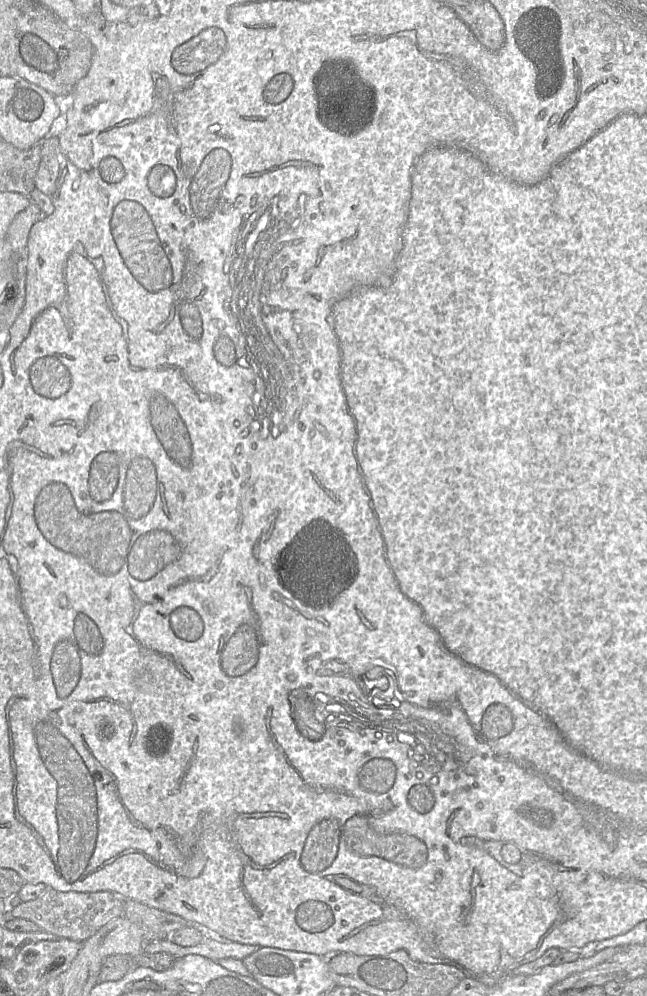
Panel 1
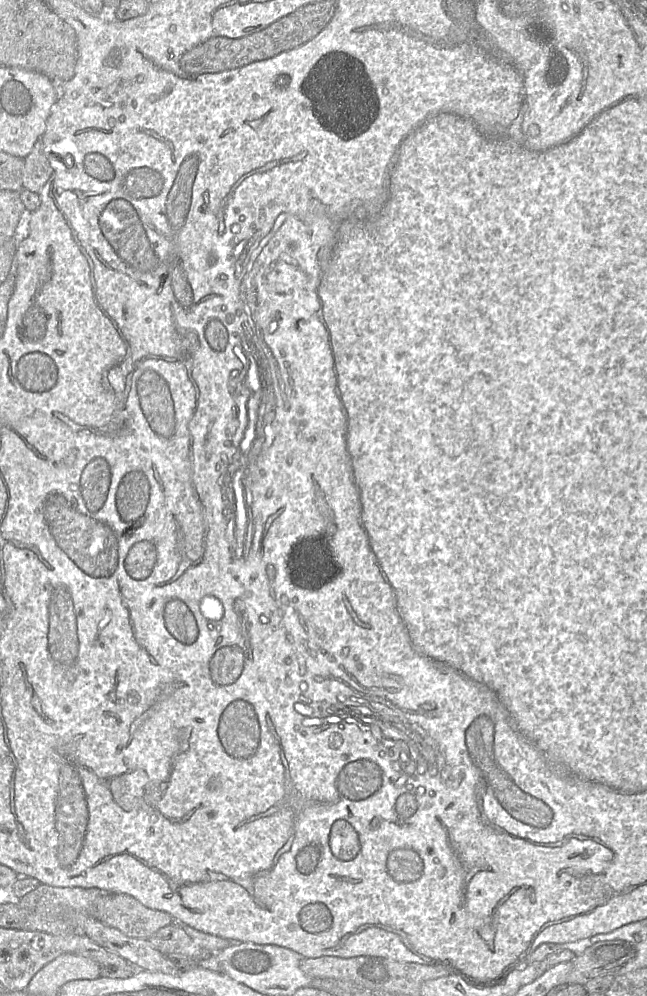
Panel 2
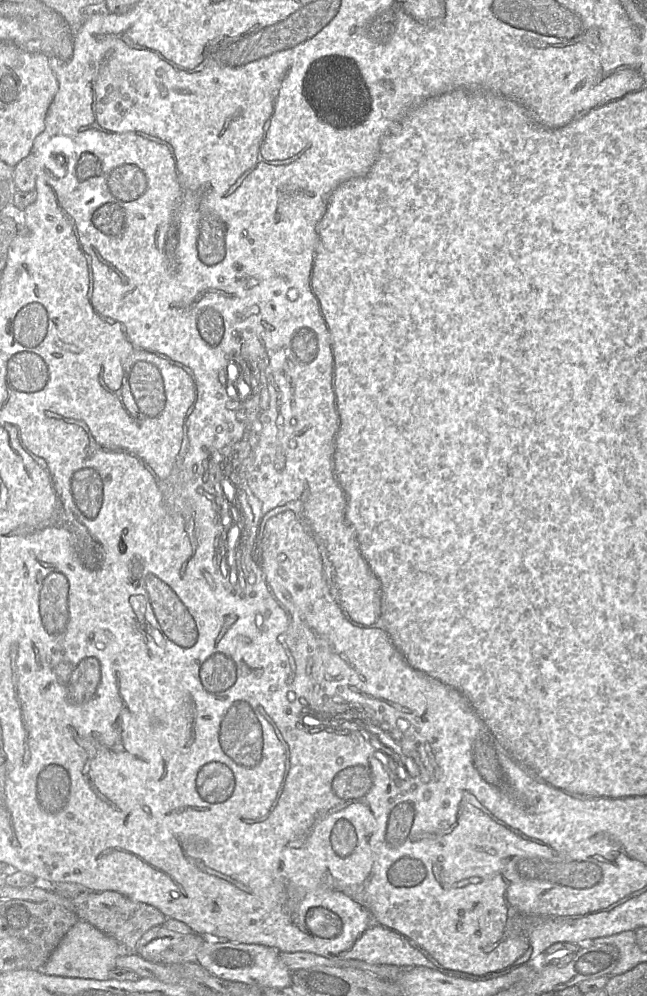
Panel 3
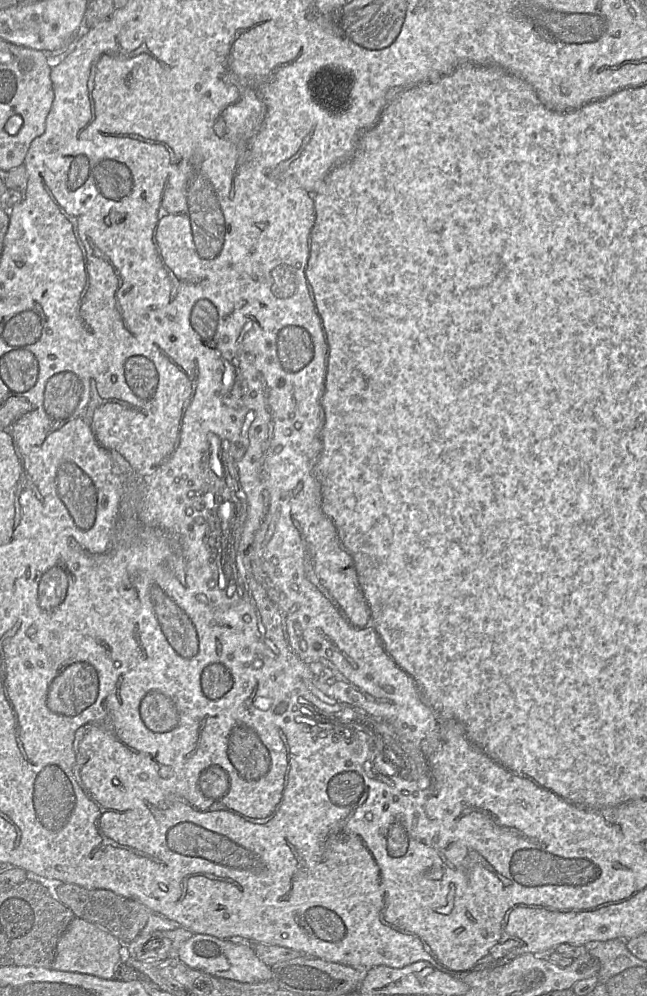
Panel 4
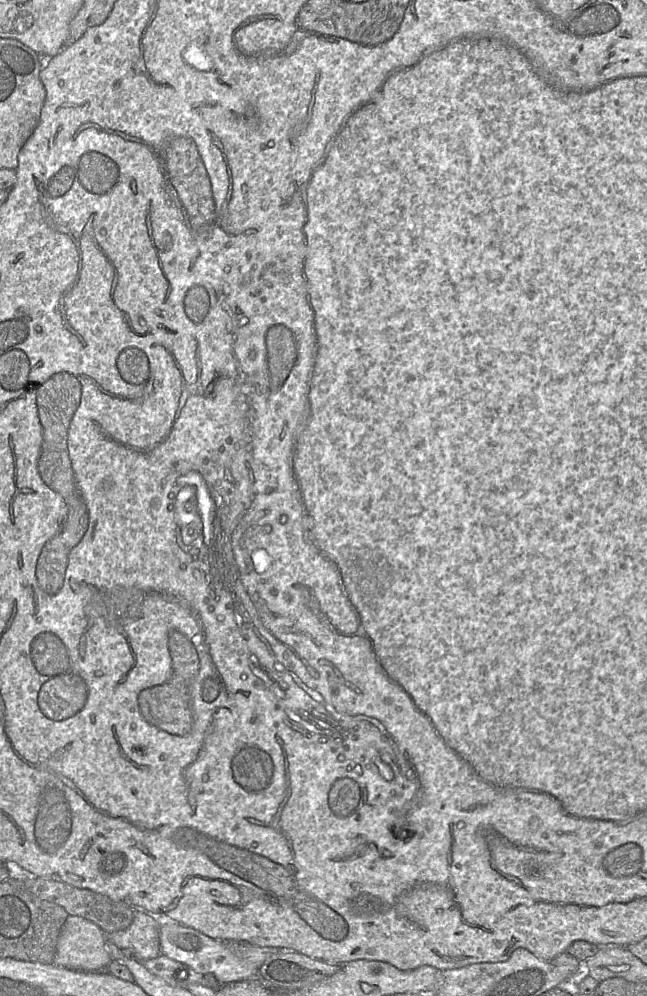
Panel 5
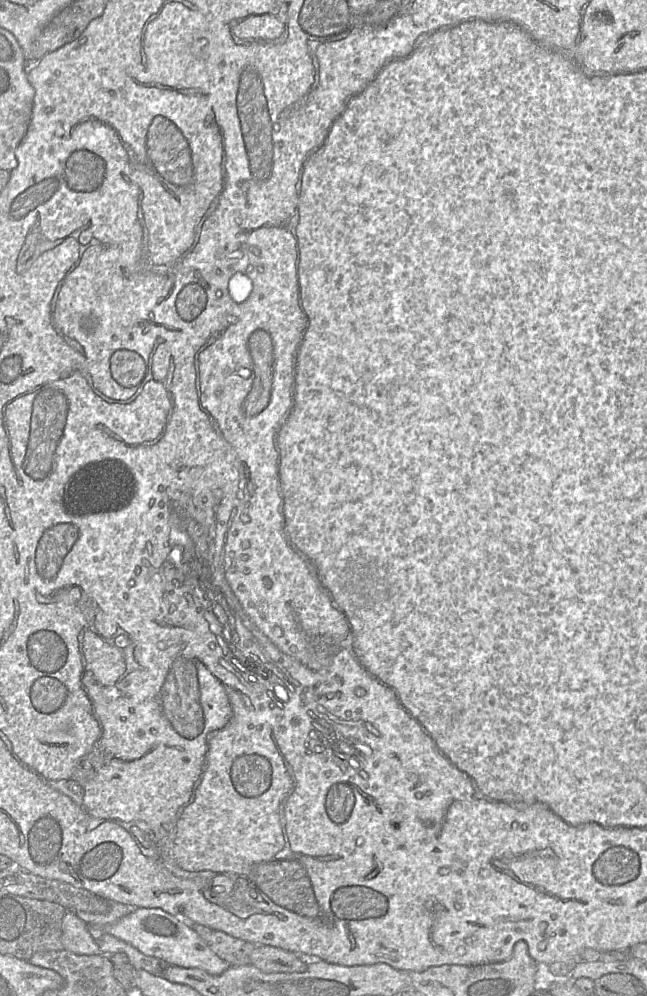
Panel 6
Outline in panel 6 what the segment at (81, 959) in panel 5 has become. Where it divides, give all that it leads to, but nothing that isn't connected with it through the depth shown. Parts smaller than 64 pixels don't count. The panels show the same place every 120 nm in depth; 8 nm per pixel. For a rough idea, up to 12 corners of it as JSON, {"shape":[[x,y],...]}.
{"shape":[[73,911],[62,920],[64,949],[101,954],[88,925]]}

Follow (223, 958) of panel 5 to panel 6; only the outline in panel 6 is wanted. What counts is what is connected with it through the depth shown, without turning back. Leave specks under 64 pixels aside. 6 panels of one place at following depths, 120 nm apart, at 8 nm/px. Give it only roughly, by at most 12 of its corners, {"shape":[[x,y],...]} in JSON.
{"shape":[[137,908],[103,927],[166,965],[220,975],[230,967],[191,925]]}

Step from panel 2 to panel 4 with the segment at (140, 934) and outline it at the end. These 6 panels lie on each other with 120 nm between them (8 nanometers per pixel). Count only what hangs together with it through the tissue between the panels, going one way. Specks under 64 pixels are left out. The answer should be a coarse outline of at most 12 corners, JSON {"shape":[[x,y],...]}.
{"shape":[[56,884],[76,917],[125,946],[153,913],[110,890]]}

